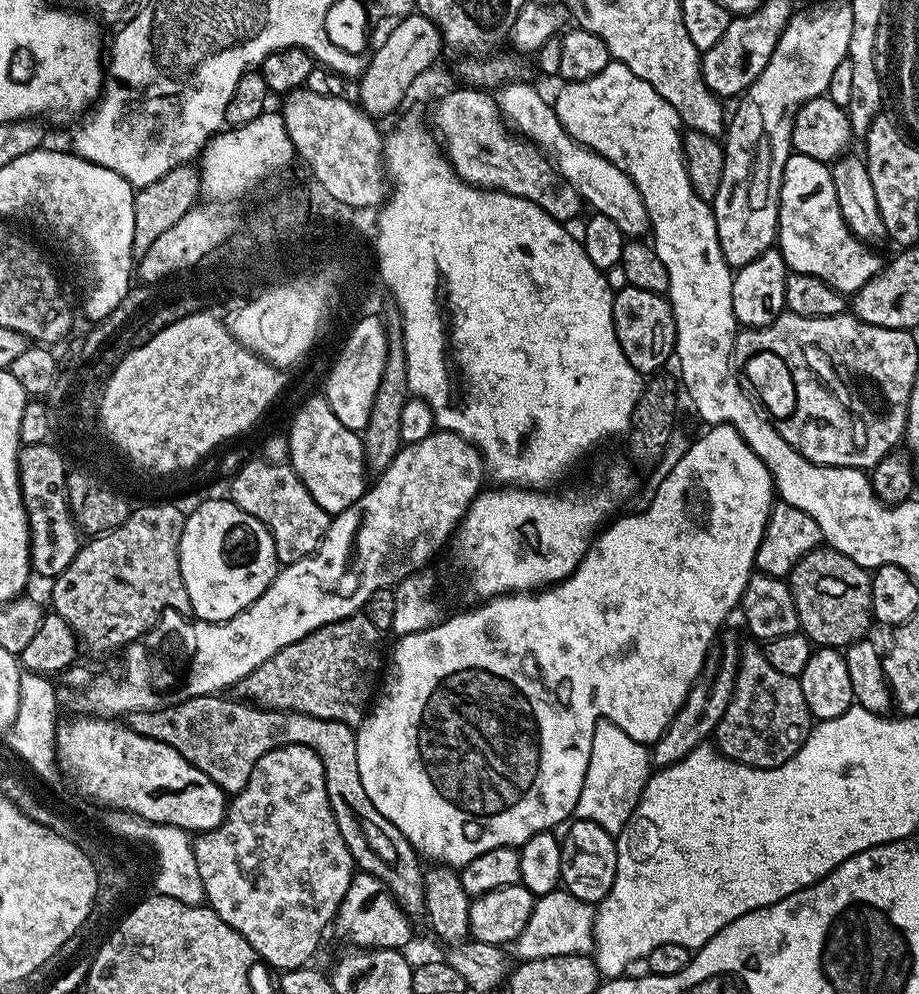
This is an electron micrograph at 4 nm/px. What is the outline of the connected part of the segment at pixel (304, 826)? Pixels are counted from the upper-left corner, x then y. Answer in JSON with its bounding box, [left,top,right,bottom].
[192,744,354,970]

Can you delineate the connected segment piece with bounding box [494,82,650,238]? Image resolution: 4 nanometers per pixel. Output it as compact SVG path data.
M505 83L495 93L494 99L500 107L504 123L513 133L519 134L529 144L536 145L552 161L560 177L568 180L574 190L578 190L581 201L587 207L589 204L593 213L612 219L618 225L618 230L624 232L625 237L643 237L649 231L650 225L648 211L638 194L638 186L634 186L631 178L622 170L618 170L618 166L614 166L597 152L585 148L583 144L577 144L574 137L564 129L562 122L558 122L555 107L549 101L548 104L544 101L543 94L532 84L520 83Z

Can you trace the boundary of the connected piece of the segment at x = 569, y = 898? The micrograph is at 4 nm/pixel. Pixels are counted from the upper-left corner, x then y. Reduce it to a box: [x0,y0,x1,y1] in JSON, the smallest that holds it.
[513,888,596,962]

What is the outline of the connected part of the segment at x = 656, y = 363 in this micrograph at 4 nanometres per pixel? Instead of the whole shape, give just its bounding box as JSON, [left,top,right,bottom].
[612,286,676,373]

